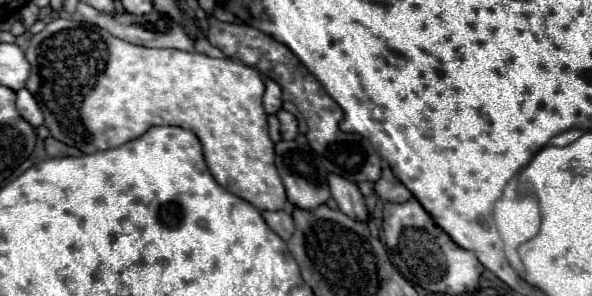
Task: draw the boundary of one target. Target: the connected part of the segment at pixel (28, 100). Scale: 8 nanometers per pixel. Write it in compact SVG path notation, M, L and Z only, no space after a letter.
M22 88L20 92L16 92L16 108L18 108L20 116L24 116L24 120L28 120L34 128L38 128L38 126L44 124L44 116L42 116L42 112L40 112L34 96L26 88Z

